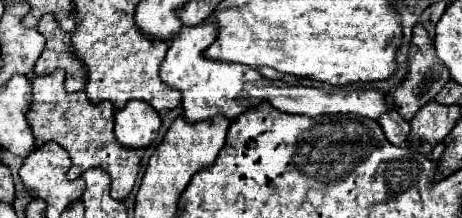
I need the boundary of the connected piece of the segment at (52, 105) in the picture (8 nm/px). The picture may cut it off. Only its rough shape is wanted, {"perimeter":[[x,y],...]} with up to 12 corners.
{"perimeter":[[62,69],[32,81],[38,143],[70,153],[70,179],[100,167],[124,199],[140,157],[112,133],[110,101],[66,93]]}

